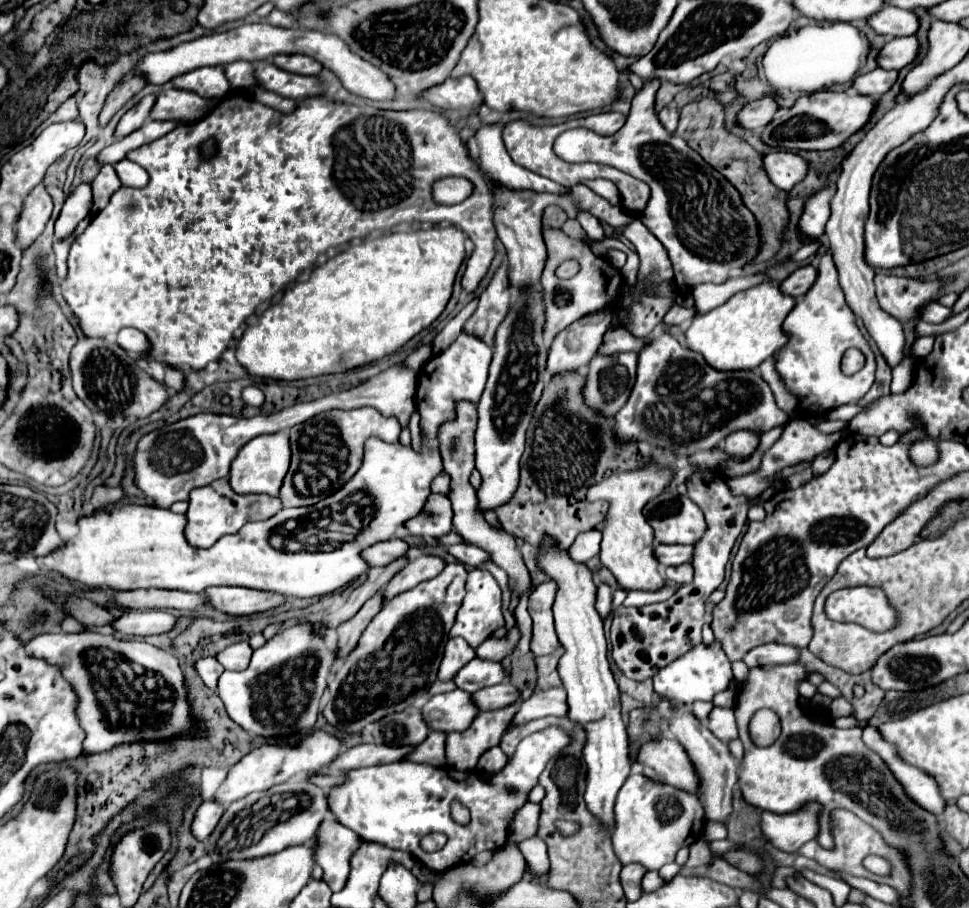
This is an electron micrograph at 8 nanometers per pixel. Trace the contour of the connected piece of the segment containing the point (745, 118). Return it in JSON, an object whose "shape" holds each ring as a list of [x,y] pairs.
{"shape":[[[765,96],[765,98],[749,102],[739,112],[737,122],[743,128],[749,128],[749,130],[761,130],[761,128],[765,128],[765,124],[769,124],[773,120],[777,110],[779,110],[779,104],[775,102],[775,98],[773,96]]]}

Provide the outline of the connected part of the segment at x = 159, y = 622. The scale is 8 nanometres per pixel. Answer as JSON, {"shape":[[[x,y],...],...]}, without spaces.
{"shape":[[[131,610],[121,614],[111,624],[117,634],[123,638],[129,636],[147,636],[147,634],[165,634],[175,626],[175,616],[163,610]]]}

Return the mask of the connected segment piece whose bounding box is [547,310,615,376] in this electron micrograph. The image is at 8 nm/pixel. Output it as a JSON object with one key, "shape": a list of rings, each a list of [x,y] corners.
{"shape":[[[611,310],[589,314],[565,328],[551,344],[547,370],[557,376],[561,372],[579,372],[587,366],[601,346],[605,330],[613,322]]]}

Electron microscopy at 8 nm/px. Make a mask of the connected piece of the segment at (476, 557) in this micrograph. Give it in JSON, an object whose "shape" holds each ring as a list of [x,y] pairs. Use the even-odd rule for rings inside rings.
{"shape":[[[455,544],[447,548],[449,554],[453,554],[461,564],[469,566],[469,568],[483,568],[485,562],[489,562],[489,554],[477,546],[469,546],[469,544]]]}

